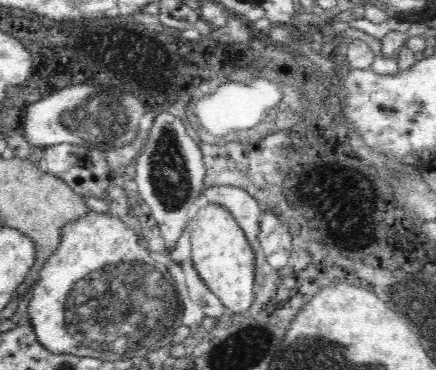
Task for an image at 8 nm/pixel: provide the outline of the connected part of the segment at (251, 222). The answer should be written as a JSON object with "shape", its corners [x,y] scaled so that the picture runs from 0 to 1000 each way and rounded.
{"shape":[[[484,503],[466,519],[468,530],[477,538],[479,549],[509,554],[509,559],[523,565],[537,592],[546,597],[546,608],[555,614],[573,668],[583,673],[583,689],[587,689],[587,714],[583,714],[583,795],[596,784],[601,762],[606,762],[606,746],[610,738],[601,735],[596,719],[608,700],[608,686],[596,670],[592,654],[592,624],[596,586],[603,581],[601,551],[592,546],[592,538],[583,538],[583,530],[564,519],[564,511],[555,505],[537,503]]]}

